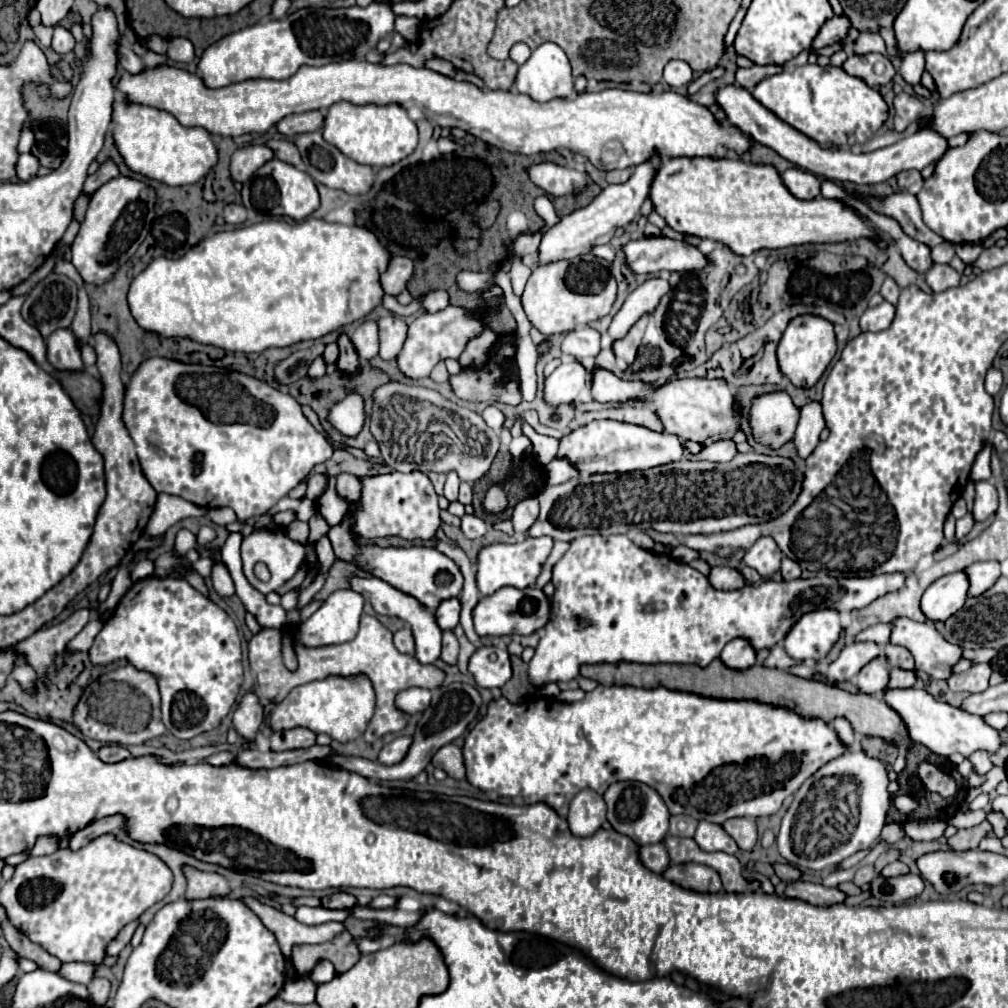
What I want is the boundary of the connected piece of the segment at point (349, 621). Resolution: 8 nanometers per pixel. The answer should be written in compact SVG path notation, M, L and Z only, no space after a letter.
M351 589L331 593L323 605L299 627L299 639L307 647L337 645L351 641L359 629L365 597Z

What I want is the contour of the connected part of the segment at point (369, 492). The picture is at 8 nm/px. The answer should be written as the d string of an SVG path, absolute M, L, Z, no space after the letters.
M411 471L411 473L385 473L385 475L369 475L369 477L359 477L361 481L361 499L357 503L357 507L353 509L351 503L341 497L335 489L337 479L335 477L327 477L327 487L325 491L317 497L315 505L317 505L317 513L331 525L341 525L345 521L345 517L351 517L351 531L355 533L357 539L375 539L375 537L401 537L405 541L433 541L435 549L449 555L459 567L461 573L465 577L465 587L461 593L461 603L463 603L463 613L461 613L461 623L467 625L467 621L471 619L471 611L475 609L477 601L479 601L479 591L475 585L475 567L469 563L467 555L459 549L459 547L451 547L445 541L441 541L437 537L437 529L441 525L439 519L439 505L437 505L437 493L433 489L431 479L421 473L421 471Z

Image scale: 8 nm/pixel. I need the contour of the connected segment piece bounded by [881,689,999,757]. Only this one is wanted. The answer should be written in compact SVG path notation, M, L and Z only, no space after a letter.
M887 689L881 693L881 699L901 717L911 741L929 747L937 755L947 757L951 753L961 753L969 757L977 749L985 749L989 753L999 749L999 733L993 727L985 725L981 717L953 707L947 701L939 701L927 689Z

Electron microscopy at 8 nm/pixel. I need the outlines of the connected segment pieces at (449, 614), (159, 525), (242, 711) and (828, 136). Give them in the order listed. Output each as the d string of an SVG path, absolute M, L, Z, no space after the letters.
M447 599L439 605L435 611L437 623L441 629L455 629L459 625L459 613L461 613L461 603L459 599Z
M161 493L157 497L155 513L151 515L151 521L147 523L147 529L145 529L147 535L145 537L147 539L159 539L177 521L181 521L185 517L201 517L205 513L207 513L207 509L193 505L193 503L189 503L183 497L169 495L169 493Z
M249 691L243 697L243 701L239 703L237 711L233 713L233 727L237 729L239 737L251 745L251 743L255 743L263 717L265 717L265 711L263 711L261 699L253 691Z
M803 65L793 71L783 71L765 77L757 83L753 97L773 111L781 121L789 123L797 131L815 139L819 145L849 147L861 145L887 121L889 107L875 87L869 87L863 79L845 73L841 67Z

